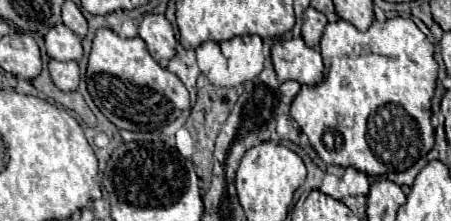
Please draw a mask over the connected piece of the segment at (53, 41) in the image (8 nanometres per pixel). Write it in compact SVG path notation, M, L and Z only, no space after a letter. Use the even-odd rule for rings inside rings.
M64 23L60 25L54 25L46 35L44 35L44 41L46 41L46 51L52 59L58 59L58 61L78 61L82 57L82 43L80 43L80 37L74 35L74 31L70 31Z

